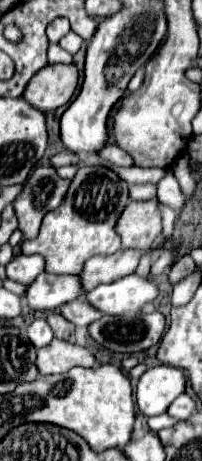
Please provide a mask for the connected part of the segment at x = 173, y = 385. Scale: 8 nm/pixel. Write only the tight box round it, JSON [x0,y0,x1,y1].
[135,366,185,416]

